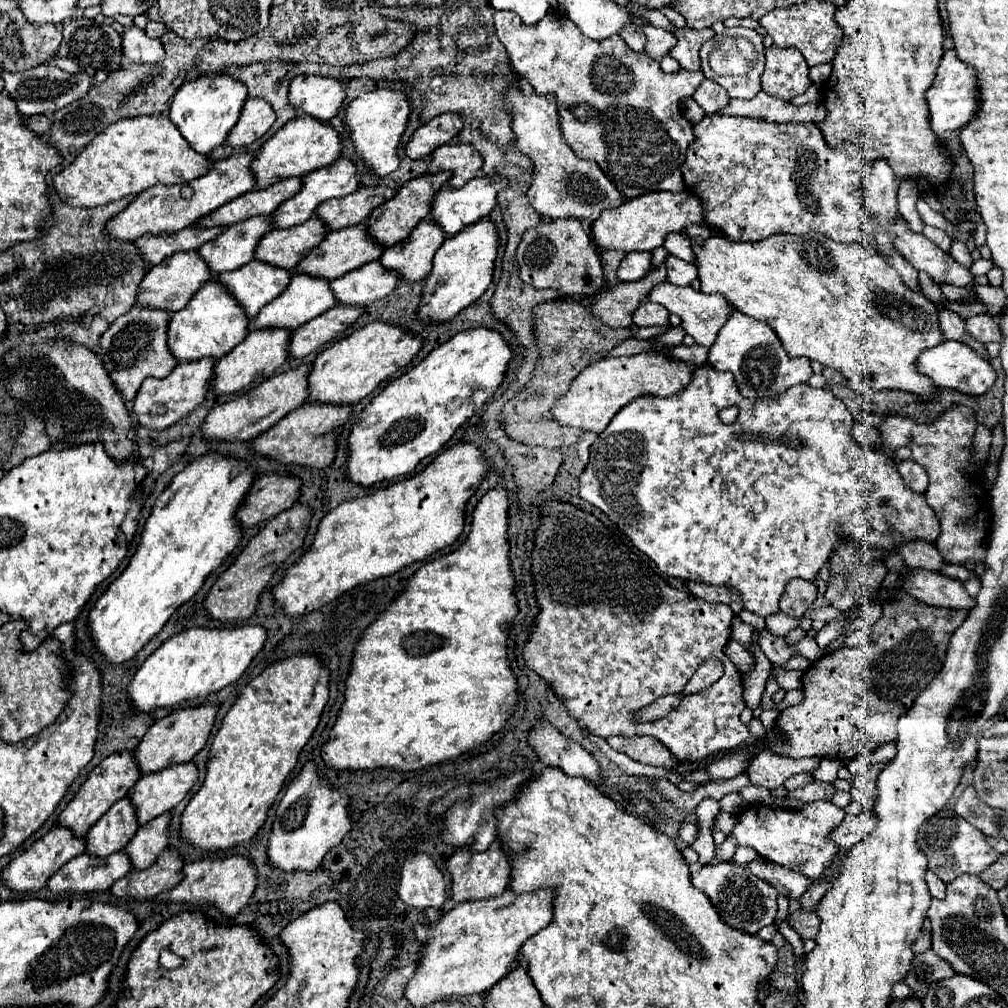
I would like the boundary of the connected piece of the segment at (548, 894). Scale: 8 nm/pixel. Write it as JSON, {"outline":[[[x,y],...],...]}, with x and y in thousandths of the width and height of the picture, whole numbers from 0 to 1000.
{"outline":[[[501,882],[501,886],[493,890],[455,896],[451,902],[439,906],[439,910],[428,918],[414,918],[414,934],[418,938],[424,938],[424,941],[420,943],[412,969],[406,973],[402,981],[402,989],[408,993],[408,997],[422,999],[438,991],[485,983],[493,973],[497,973],[507,963],[507,957],[513,953],[517,938],[549,914],[549,894],[549,882],[533,882],[527,886],[511,886],[507,882]]]}

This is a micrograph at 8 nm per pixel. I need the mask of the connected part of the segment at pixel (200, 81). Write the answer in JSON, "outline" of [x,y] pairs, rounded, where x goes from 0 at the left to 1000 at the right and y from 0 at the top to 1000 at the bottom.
{"outline":[[[215,72],[211,76],[201,74],[191,80],[184,80],[176,88],[168,106],[168,116],[193,150],[209,154],[213,146],[221,144],[225,132],[235,122],[243,98],[245,98],[245,84],[239,82],[237,78],[223,72]]]}

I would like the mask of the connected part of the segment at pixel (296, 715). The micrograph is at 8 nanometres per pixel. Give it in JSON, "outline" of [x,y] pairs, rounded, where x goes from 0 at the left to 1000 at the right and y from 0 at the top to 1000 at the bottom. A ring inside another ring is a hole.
{"outline":[[[295,648],[291,652],[275,656],[267,660],[251,676],[247,676],[245,682],[239,686],[237,693],[233,695],[233,699],[223,709],[219,723],[211,733],[203,775],[195,789],[188,795],[180,811],[182,834],[205,844],[227,842],[231,838],[247,834],[263,816],[265,805],[277,789],[285,769],[295,759],[299,743],[305,739],[313,721],[316,719],[324,693],[326,670],[322,670],[322,660],[311,648]]]}

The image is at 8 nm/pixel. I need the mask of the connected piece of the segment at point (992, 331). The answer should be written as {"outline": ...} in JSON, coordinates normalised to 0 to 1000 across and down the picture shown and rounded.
{"outline":[[[967,313],[967,314],[961,314],[959,318],[959,328],[963,334],[967,334],[969,338],[973,340],[981,340],[981,338],[993,338],[993,332],[991,332],[991,324],[987,320],[987,316],[979,314],[979,313]]]}

